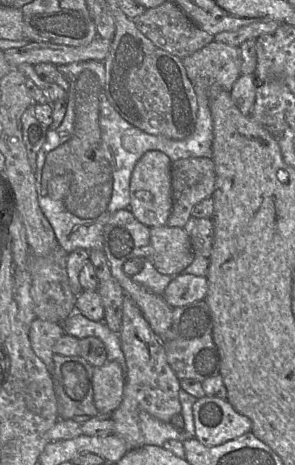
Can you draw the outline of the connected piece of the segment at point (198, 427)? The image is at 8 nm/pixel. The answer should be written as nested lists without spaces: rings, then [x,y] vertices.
[[[205,395],[193,405],[195,438],[206,446],[217,446],[252,431],[251,420],[237,412],[227,399]]]

